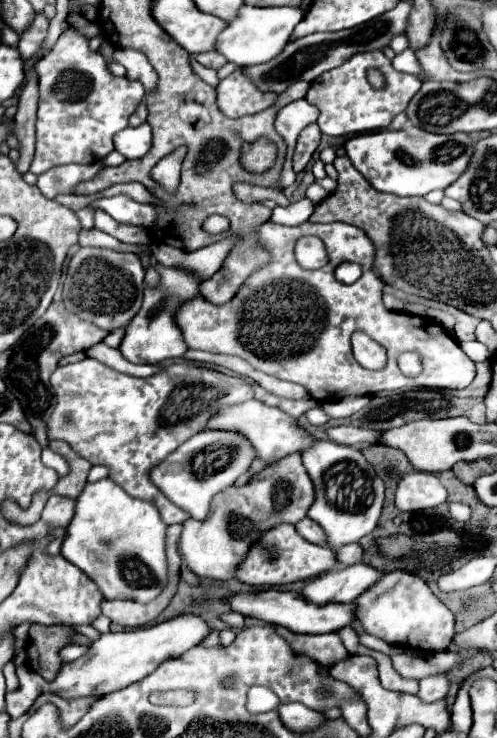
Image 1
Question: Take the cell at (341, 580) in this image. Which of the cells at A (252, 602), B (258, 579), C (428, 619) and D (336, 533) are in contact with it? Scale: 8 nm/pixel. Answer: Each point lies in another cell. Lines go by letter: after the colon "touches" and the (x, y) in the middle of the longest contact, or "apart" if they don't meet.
A: touches (324, 602)
B: touches (322, 573)
C: touches (370, 587)
D: apart

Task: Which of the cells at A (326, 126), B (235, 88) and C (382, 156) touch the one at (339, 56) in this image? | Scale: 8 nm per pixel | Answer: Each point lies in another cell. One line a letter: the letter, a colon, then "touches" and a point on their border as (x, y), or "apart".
A: touches (344, 61)
B: touches (255, 84)
C: apart

